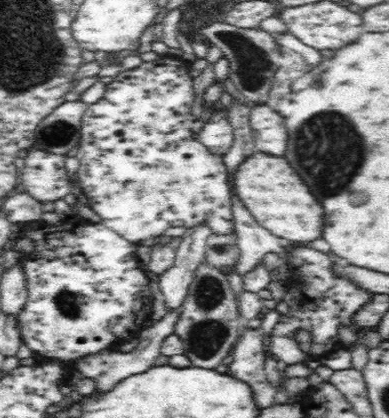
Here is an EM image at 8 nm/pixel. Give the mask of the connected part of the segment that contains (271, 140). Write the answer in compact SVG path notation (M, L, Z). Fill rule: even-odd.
M267 104L250 106L249 123L255 139L255 147L263 153L271 153L275 157L285 155L287 147L287 128L280 113L275 113Z

